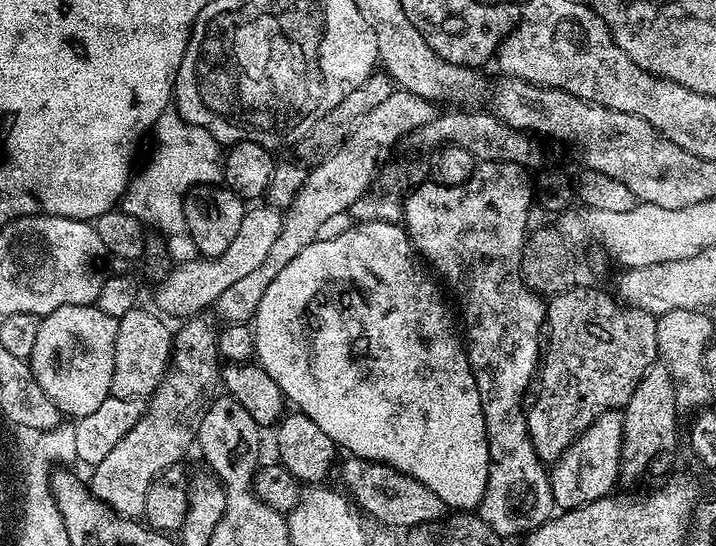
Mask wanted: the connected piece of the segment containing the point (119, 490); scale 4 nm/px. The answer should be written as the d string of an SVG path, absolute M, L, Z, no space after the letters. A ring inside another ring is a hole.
M204 318L185 319L182 324L184 328L175 329L171 359L174 366L169 367L160 379L160 385L147 401L136 425L124 435L118 446L114 446L114 450L110 450L110 454L106 454L106 458L102 458L102 462L98 462L91 469L90 491L93 497L127 520L140 520L143 517L146 494L156 477L161 476L167 468L179 465L180 459L187 454L188 447L196 444L196 432L210 403L208 391L214 386L217 387L218 369L222 364L220 351L216 348L216 332L202 319Z

